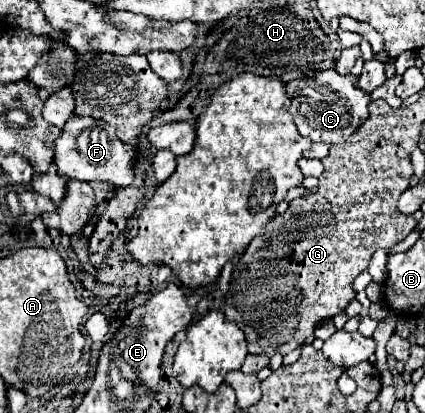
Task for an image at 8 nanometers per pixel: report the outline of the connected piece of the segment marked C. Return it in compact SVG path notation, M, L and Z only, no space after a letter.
M335 69L317 71L313 77L303 77L291 99L289 113L301 135L313 141L341 143L365 121L369 95L357 87L357 75L341 75Z

